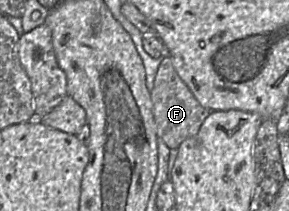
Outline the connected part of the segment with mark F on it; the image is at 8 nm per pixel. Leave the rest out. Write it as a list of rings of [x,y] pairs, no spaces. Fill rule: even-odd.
[[[169,56],[161,59],[150,97],[157,137],[169,147],[170,151],[177,149],[186,139],[195,136],[202,123],[212,112],[196,100],[188,86],[177,74]]]

